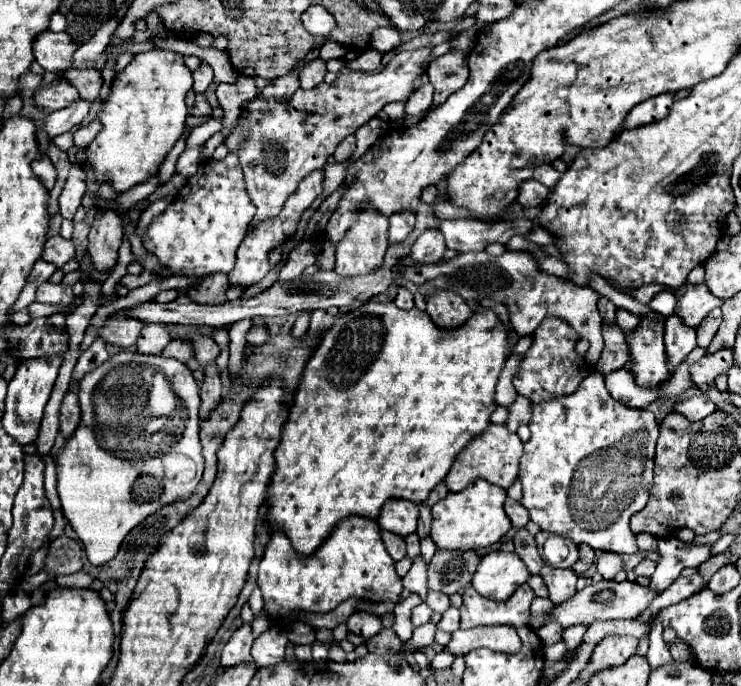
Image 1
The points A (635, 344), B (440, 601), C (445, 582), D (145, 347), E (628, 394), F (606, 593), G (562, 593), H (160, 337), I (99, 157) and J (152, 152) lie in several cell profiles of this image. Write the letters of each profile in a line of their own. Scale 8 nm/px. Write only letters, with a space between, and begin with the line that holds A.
A
B
C
D H
E
F
G
I J

